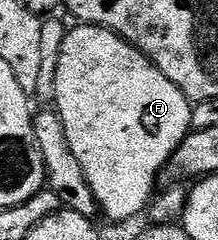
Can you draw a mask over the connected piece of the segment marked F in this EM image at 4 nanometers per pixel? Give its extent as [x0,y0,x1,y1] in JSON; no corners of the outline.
[53,24,192,223]

